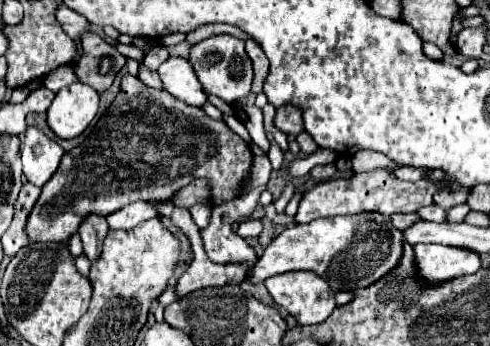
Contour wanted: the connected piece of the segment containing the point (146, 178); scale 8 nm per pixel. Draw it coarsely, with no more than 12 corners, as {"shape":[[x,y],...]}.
{"shape":[[134,75],[28,217],[68,243],[88,213],[236,199],[254,155],[224,121]]}

